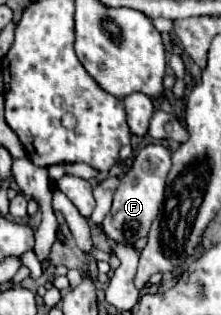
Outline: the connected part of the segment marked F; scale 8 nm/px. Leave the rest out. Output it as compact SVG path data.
M149 144L135 156L131 170L119 178L121 184L113 194L111 212L103 220L103 232L107 238L121 244L133 244L135 240L147 236L151 222L157 218L159 206L163 204L165 198L163 190L165 190L165 178L169 168L171 168L171 154L167 148L159 144Z

